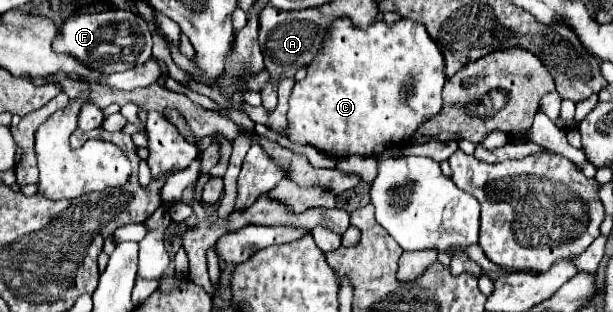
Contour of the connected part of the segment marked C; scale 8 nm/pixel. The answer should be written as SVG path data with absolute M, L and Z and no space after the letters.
M335 18L327 32L325 32L325 38L321 42L321 50L319 54L313 58L313 62L307 66L307 76L299 82L295 82L293 86L293 92L291 92L291 98L289 98L289 110L287 110L287 128L285 128L285 138L295 142L295 144L305 144L305 146L313 146L317 148L319 152L331 156L331 158L347 158L347 156L353 156L353 154L363 154L363 156L379 156L383 150L387 148L393 148L391 144L407 144L415 130L427 122L429 118L437 116L443 108L443 100L441 100L441 90L447 82L447 76L445 76L445 58L439 50L439 46L435 44L435 40L429 36L429 32L425 30L423 24L419 22L411 22L411 20L397 20L393 24L387 24L385 20L375 20L373 24L369 24L367 28L359 28L355 26L349 18Z

